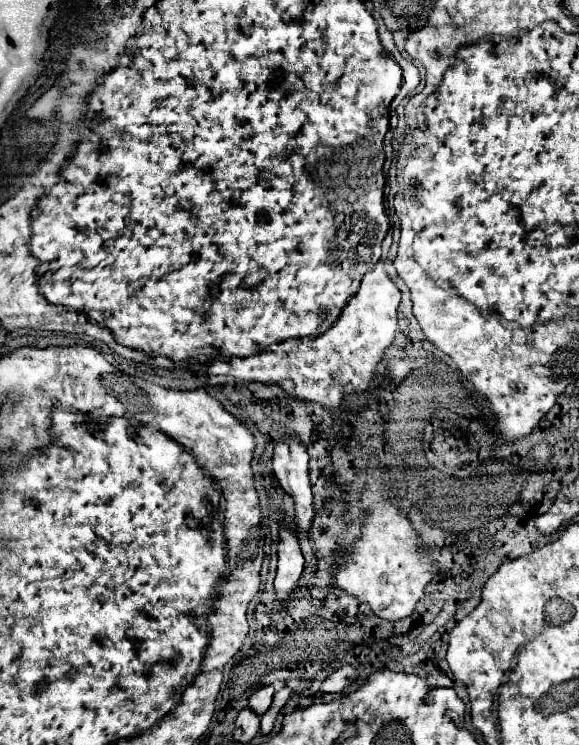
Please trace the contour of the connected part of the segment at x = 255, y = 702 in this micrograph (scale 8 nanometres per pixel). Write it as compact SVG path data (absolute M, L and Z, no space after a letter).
M265 685L265 687L257 689L257 691L249 697L249 707L251 707L257 715L263 715L263 713L269 709L269 705L271 705L273 693L275 693L275 689L273 689L271 685Z

